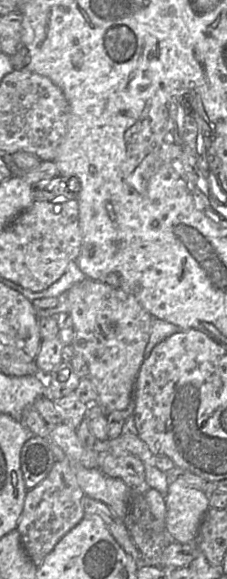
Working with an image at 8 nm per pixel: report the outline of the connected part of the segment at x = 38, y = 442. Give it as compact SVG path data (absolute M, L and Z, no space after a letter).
M31 436L20 452L20 466L26 489L32 489L45 479L55 461L49 443L40 436Z

